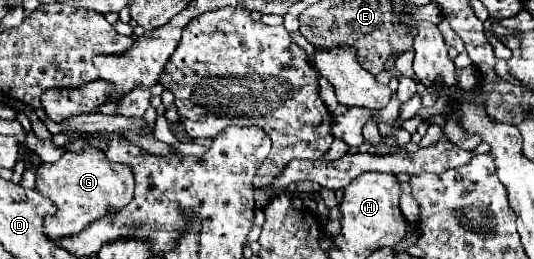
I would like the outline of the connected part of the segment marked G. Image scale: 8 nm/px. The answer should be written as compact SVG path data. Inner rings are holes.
M86 146L82 152L66 152L54 164L40 164L36 168L36 190L56 204L56 214L44 218L44 234L52 240L76 234L90 226L96 218L108 214L108 206L120 208L126 206L134 196L134 178L132 170L124 164L108 162L106 154L94 146Z

